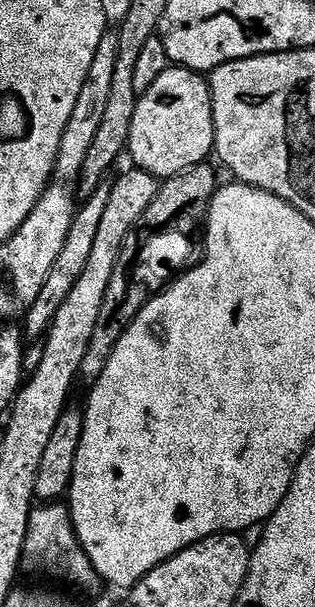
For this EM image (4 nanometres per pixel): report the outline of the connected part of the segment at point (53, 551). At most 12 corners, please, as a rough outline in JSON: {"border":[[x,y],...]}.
{"border":[[32,509],[21,566],[75,590],[101,586],[70,509]]}

